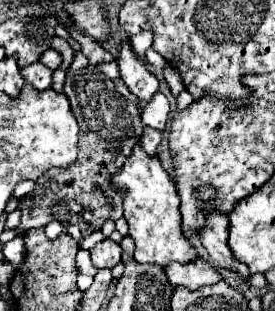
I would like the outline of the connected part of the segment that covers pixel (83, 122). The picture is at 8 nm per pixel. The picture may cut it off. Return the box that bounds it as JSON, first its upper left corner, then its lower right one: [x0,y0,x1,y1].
[16,52,144,238]

